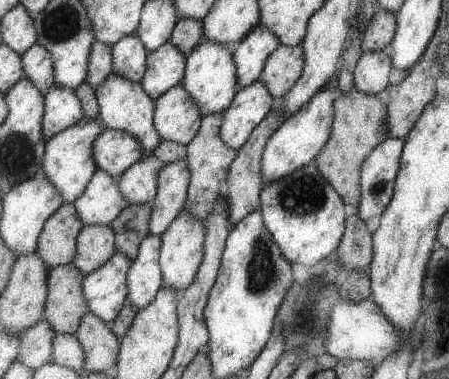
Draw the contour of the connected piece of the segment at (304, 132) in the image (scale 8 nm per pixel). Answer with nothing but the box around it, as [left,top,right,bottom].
[262,80,339,186]

